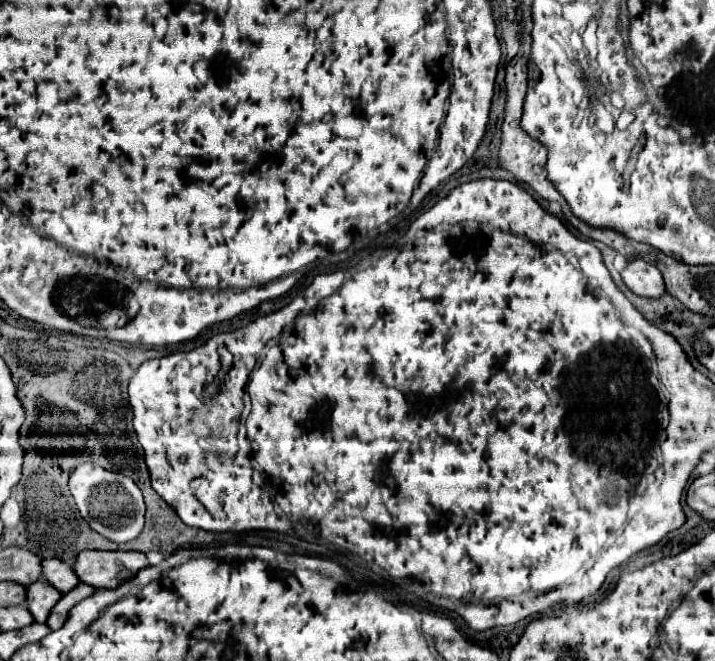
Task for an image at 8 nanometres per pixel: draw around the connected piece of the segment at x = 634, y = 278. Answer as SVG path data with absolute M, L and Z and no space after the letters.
M632 260L622 272L624 284L638 296L660 298L666 294L666 284L662 272L644 260Z

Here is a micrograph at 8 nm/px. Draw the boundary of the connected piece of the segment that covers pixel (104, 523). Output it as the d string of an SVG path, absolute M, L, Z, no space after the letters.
M86 462L80 464L70 476L70 492L78 504L82 518L104 538L112 542L128 542L142 532L146 504L142 498L142 490L130 476L122 472L110 472L102 466Z

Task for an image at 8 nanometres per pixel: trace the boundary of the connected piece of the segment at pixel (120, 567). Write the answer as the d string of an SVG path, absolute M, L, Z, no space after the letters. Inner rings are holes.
M84 550L78 554L74 570L80 582L98 588L118 588L122 582L136 576L142 568L150 566L142 552L100 552Z

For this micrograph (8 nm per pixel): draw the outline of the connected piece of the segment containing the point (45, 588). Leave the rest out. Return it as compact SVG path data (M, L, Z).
M38 580L28 586L28 610L36 616L36 622L46 622L50 610L62 598L62 592L52 588L46 580Z

